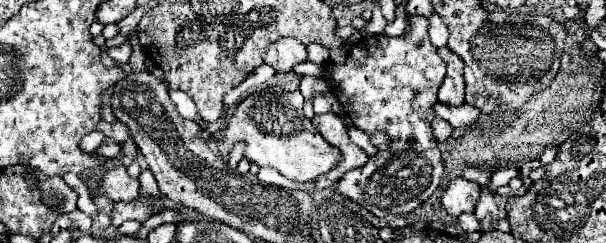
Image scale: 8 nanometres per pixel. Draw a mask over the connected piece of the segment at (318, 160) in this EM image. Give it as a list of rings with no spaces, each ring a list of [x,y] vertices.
[[[270,87],[248,95],[236,105],[234,113],[228,119],[228,125],[216,135],[220,155],[228,157],[232,147],[238,141],[244,141],[244,157],[250,163],[276,169],[296,183],[306,183],[322,173],[328,173],[340,161],[340,151],[336,151],[336,147],[326,143],[316,133],[312,121],[306,119],[302,107],[304,97],[300,95],[300,91],[284,93],[282,87]]]

